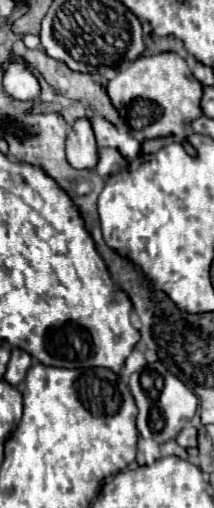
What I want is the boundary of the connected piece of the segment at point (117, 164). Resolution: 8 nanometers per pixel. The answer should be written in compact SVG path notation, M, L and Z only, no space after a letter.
M103 148L99 150L99 164L95 166L97 174L107 178L119 170L123 170L127 166L127 160L115 150L115 148Z

